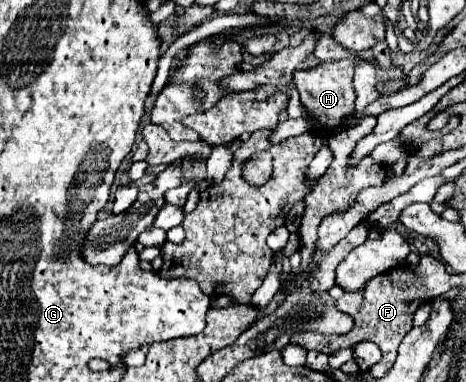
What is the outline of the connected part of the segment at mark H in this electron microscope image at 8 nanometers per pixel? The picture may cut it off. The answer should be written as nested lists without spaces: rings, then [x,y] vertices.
[[[339,60],[339,62],[321,62],[313,68],[295,70],[293,74],[295,86],[301,94],[301,104],[309,116],[311,132],[317,136],[329,138],[355,114],[355,92],[353,92],[353,62]]]

